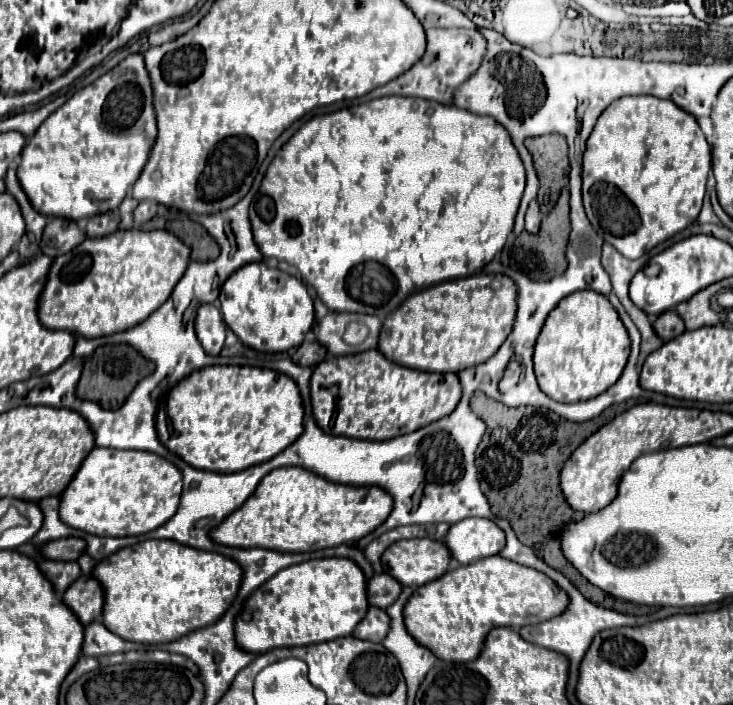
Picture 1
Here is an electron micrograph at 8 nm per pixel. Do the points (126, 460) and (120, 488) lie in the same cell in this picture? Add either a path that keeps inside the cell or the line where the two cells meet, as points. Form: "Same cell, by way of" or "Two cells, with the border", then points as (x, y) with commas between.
Same cell, by way of (119, 474)

